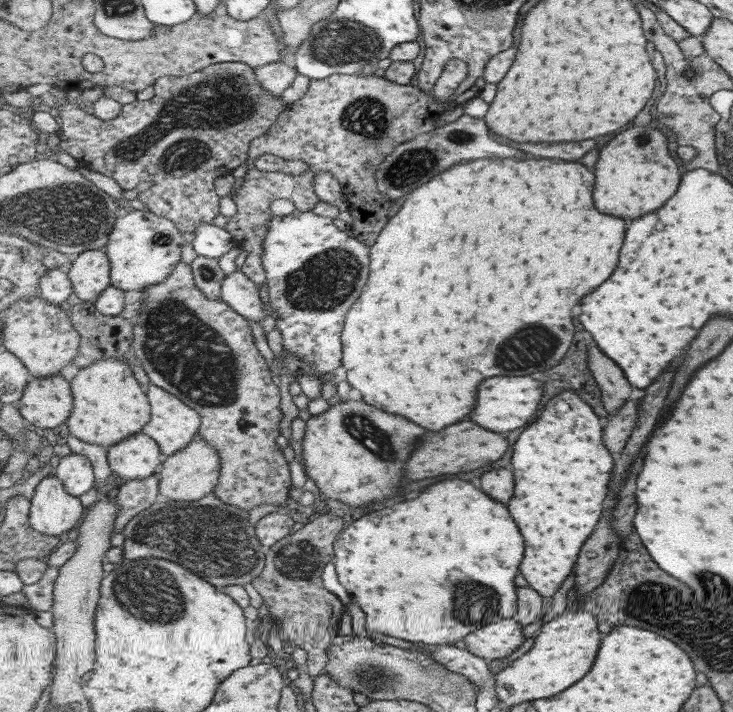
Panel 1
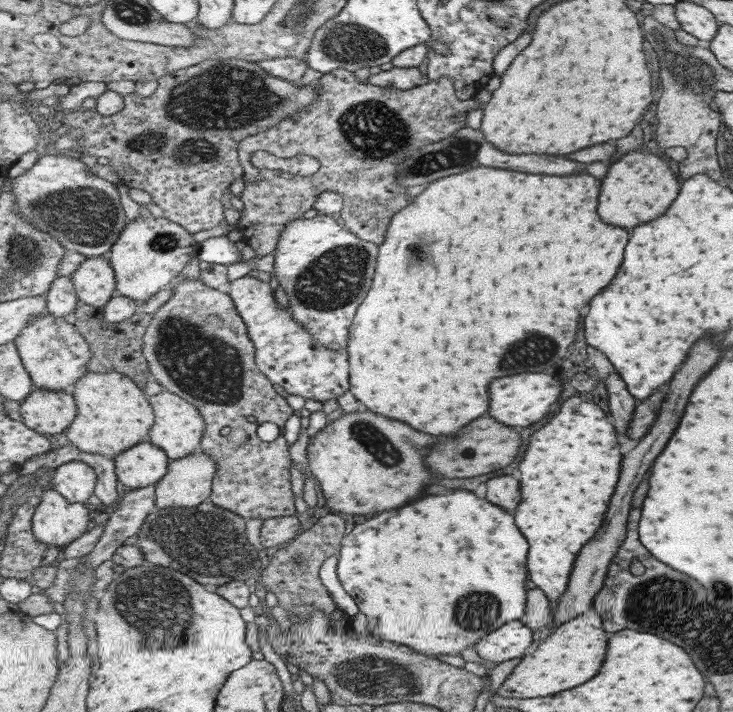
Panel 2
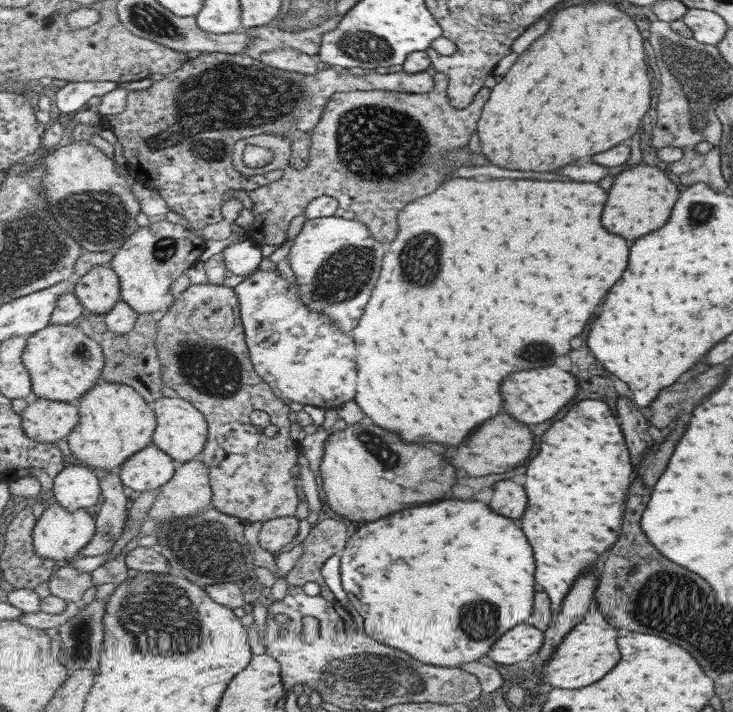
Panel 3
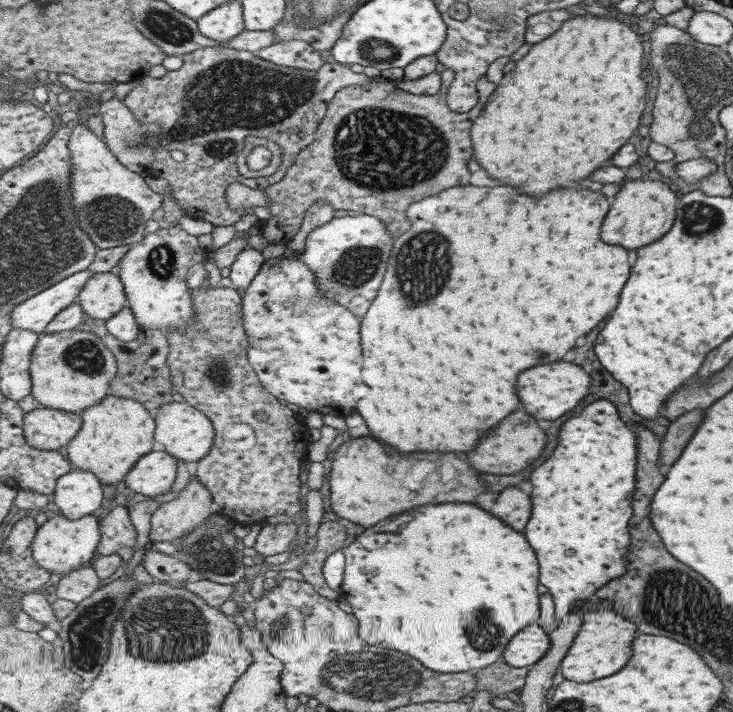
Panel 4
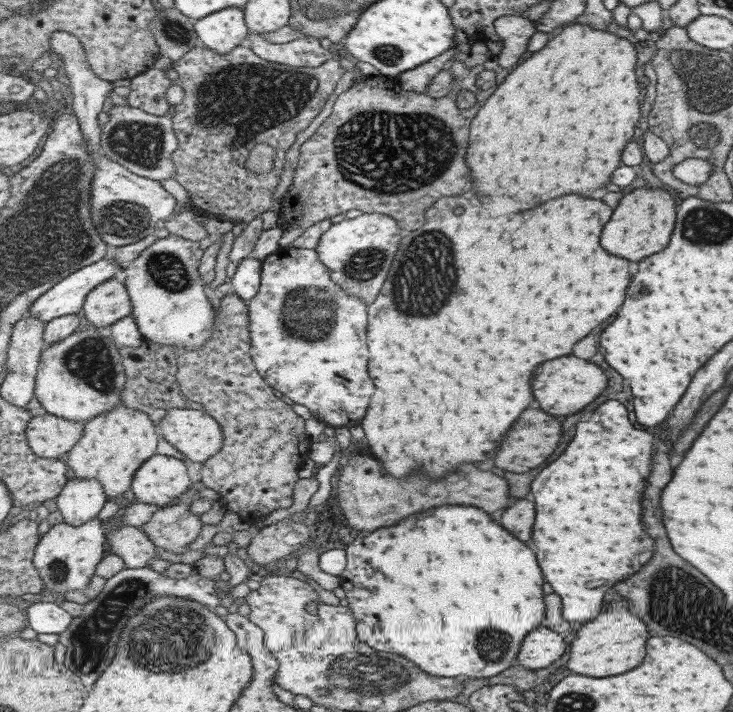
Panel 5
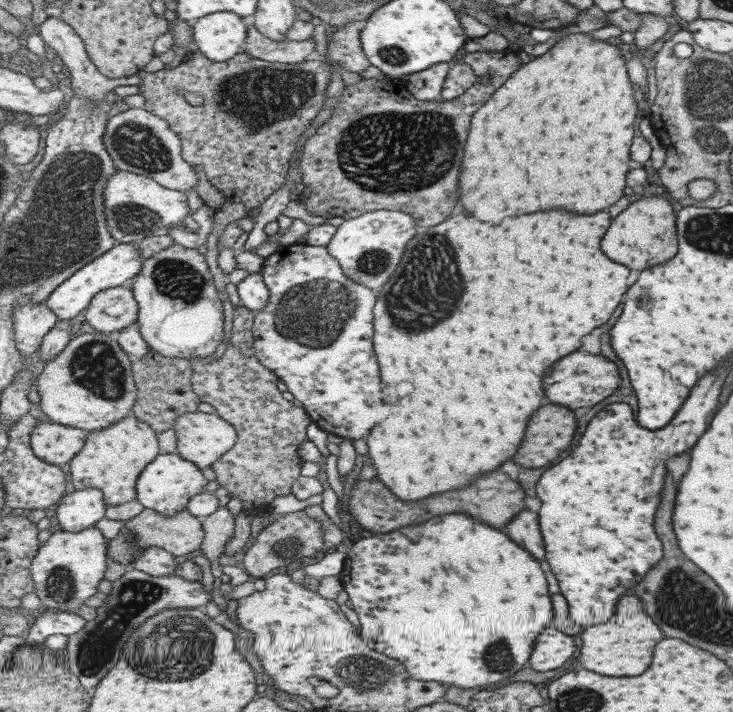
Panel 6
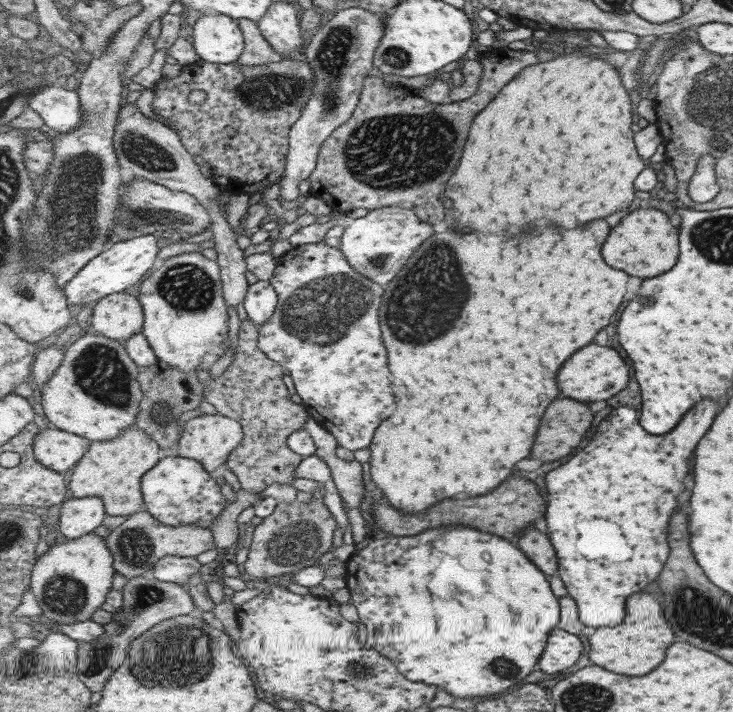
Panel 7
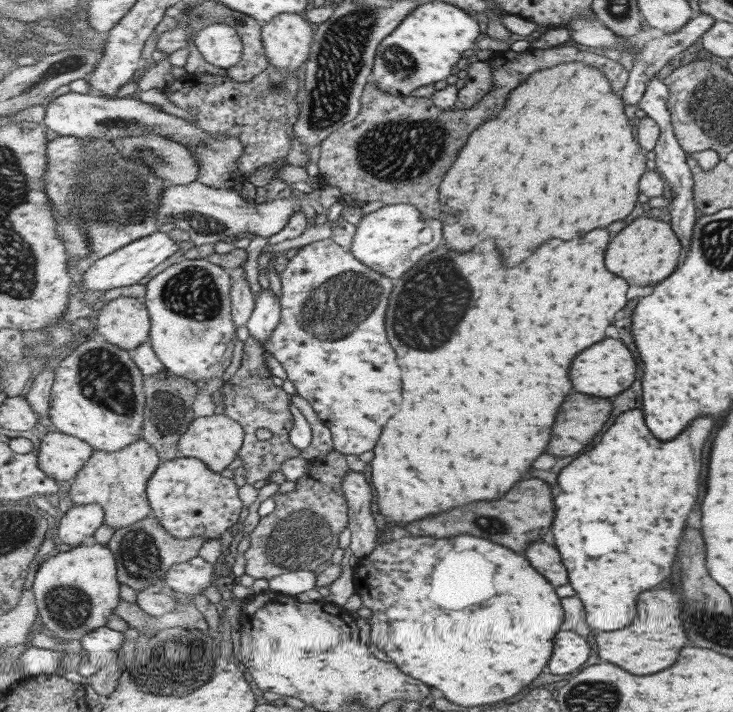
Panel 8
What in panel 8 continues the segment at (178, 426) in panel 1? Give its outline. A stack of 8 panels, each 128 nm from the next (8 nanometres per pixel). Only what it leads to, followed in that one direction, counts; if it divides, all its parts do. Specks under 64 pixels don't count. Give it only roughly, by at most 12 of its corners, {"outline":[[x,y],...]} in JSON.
{"outline":[[225,413],[195,418],[178,443],[183,457],[223,472],[246,429]]}

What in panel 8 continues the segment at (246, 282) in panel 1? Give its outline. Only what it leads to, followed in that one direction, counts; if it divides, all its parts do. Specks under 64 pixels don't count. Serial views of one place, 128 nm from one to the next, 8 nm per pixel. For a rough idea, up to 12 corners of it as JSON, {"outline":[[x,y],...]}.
{"outline":[[333,237],[281,272],[267,352],[331,430],[377,446],[403,402],[396,279]]}

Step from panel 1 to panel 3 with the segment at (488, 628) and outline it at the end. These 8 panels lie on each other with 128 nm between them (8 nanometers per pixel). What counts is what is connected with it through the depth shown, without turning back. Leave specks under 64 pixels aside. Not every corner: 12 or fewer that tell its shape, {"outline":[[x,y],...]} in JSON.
{"outline":[[529,623],[493,644],[495,663],[512,667],[542,650],[546,634]]}

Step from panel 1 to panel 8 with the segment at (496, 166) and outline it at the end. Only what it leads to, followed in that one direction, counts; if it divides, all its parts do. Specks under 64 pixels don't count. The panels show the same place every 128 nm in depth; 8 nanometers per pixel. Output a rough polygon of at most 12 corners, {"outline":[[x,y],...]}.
{"outline":[[609,232],[396,279],[393,530],[499,500],[629,284]]}

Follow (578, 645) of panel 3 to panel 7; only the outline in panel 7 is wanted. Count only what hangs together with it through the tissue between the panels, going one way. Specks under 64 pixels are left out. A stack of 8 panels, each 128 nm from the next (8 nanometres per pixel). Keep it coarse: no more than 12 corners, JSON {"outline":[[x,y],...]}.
{"outline":[[655,594],[631,596],[625,624],[589,636],[603,668],[645,676],[677,636]]}

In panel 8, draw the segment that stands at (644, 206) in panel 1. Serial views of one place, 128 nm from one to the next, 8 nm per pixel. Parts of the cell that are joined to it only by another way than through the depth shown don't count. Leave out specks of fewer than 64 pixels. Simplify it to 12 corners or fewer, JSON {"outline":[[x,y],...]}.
{"outline":[[633,220],[611,242],[607,268],[657,286],[682,262],[672,224]]}

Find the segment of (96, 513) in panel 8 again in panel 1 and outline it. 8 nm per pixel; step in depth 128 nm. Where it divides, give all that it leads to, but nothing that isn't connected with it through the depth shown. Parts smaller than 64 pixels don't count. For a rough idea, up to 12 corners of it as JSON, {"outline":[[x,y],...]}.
{"outline":[[87,456],[60,459],[56,476],[71,496],[87,494],[97,480]]}

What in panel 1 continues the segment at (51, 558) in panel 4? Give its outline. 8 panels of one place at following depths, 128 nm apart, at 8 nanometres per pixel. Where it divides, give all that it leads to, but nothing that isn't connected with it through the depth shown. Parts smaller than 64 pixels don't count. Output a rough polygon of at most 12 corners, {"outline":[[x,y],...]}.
{"outline":[[57,476],[31,499],[31,526],[43,534],[76,532],[86,516]]}

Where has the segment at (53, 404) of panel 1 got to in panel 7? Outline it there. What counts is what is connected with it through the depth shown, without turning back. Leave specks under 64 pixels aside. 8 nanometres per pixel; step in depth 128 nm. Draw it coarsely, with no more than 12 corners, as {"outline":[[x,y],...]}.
{"outline":[[53,428],[39,432],[36,460],[69,472],[92,440]]}

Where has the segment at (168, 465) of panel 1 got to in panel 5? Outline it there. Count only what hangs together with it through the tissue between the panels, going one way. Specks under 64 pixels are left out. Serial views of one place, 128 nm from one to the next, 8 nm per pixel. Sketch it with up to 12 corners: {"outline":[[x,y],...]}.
{"outline":[[191,501],[159,509],[140,529],[157,546],[185,554],[203,522]]}

